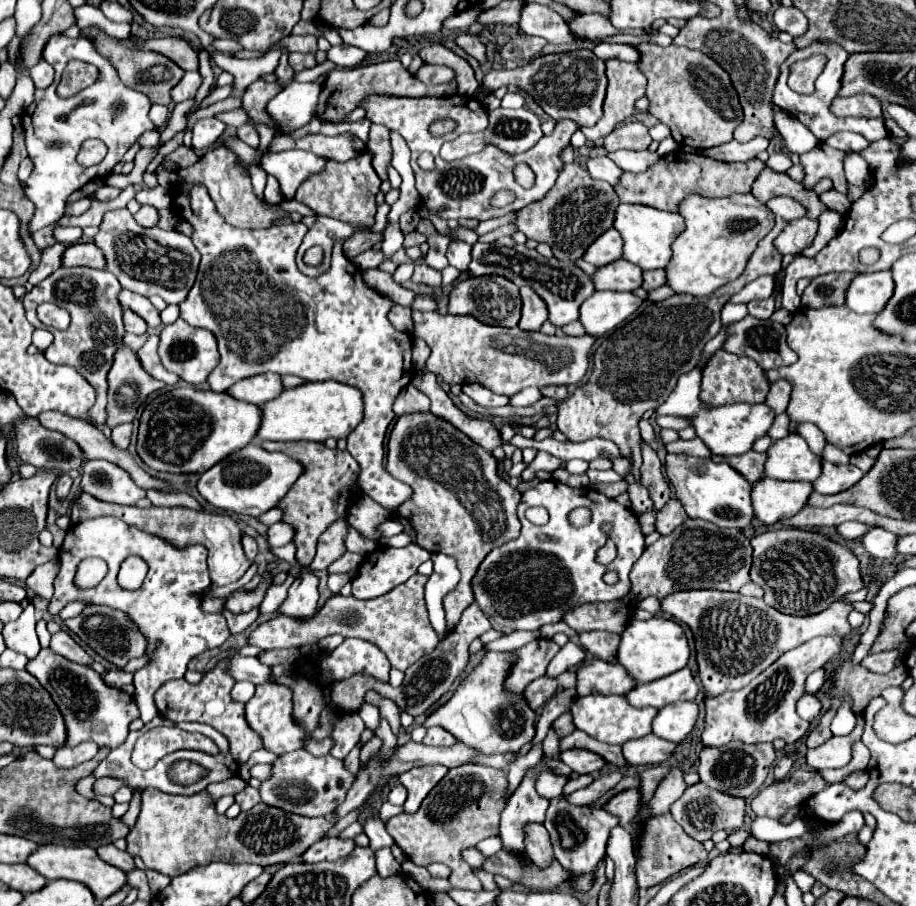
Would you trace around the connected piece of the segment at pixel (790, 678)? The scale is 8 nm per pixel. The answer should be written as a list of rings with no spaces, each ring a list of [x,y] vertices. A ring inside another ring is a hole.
[[[839,636],[813,638],[807,644],[783,654],[775,664],[771,664],[765,672],[753,678],[751,684],[747,684],[745,688],[705,700],[705,730],[701,734],[703,746],[721,748],[731,740],[741,740],[743,744],[771,742],[775,738],[783,738],[787,744],[799,740],[809,730],[809,722],[801,720],[795,712],[797,700],[805,694],[805,678],[811,672],[823,668],[827,660],[839,658],[839,650]]]

